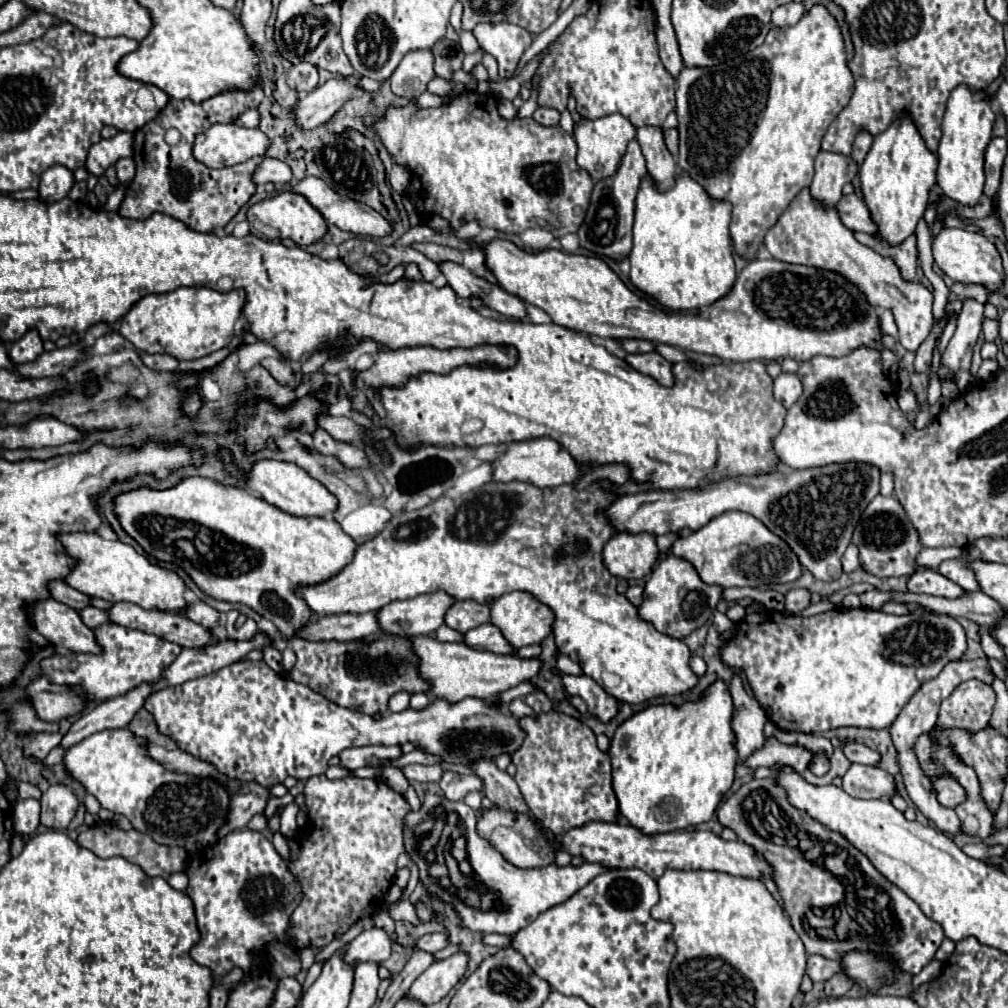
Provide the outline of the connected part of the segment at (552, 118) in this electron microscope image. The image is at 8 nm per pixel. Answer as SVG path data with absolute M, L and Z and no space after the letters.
M538 107L532 117L540 125L558 125L558 121L560 121L560 113L556 109L550 109L550 107Z

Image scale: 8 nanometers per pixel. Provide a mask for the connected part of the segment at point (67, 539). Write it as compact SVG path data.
M66 533L60 535L60 541L66 547L66 553L76 559L76 567L66 577L66 583L90 597L100 597L112 603L128 601L136 603L144 609L158 609L158 611L174 611L180 613L184 609L186 599L186 583L182 577L166 567L154 565L148 557L136 553L132 545L122 541L106 541L98 533Z

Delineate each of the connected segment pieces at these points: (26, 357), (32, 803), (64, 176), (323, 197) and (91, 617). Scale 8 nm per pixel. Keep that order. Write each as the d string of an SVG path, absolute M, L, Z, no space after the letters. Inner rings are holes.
M30 329L28 333L24 333L24 337L20 337L18 341L12 343L12 349L10 349L10 357L16 365L22 365L22 363L30 363L34 361L40 353L42 353L42 339L40 335L36 333L36 329Z
M20 799L14 807L14 829L32 835L40 825L40 801Z
M52 165L52 167L42 175L38 193L40 193L40 199L42 199L42 201L54 203L54 201L60 201L60 199L68 197L72 185L74 185L74 175L72 175L72 171L70 171L68 167L64 167L64 165Z
M306 177L302 181L298 181L294 187L292 187L294 193L300 193L304 195L322 215L328 223L334 223L338 225L342 231L348 231L348 233L354 233L354 235L368 235L368 237L386 237L392 233L392 223L388 219L384 219L380 213L376 213L372 207L364 205L364 203L358 203L358 201L352 201L350 197L342 197L338 193L334 193L322 179L318 177Z
M86 607L86 609L82 609L80 611L80 615L82 615L82 621L88 625L88 627L100 627L100 625L104 625L104 623L110 623L108 621L108 615L104 613L104 611L100 611L100 609L96 609L96 607Z

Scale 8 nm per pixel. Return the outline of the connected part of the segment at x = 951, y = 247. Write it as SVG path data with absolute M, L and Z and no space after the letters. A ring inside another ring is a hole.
M942 229L932 243L936 265L954 281L962 285L982 285L990 293L998 293L1004 287L1002 257L996 245L982 233L968 233L964 229Z

